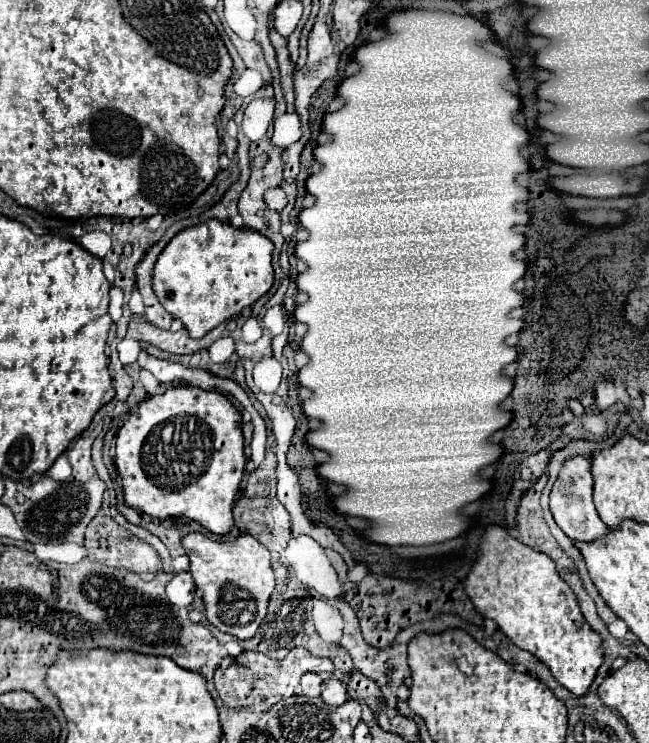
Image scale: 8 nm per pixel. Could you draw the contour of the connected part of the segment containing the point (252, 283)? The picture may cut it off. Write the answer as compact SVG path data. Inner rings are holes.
M208 219L176 233L158 255L152 287L166 311L180 319L190 337L202 337L222 321L238 315L274 283L272 241L252 229L236 229L226 221Z

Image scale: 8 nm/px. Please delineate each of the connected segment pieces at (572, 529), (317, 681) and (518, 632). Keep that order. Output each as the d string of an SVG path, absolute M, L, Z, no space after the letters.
M570 457L566 465L562 465L558 473L558 481L550 493L550 511L558 527L570 537L578 541L592 541L606 533L606 525L600 521L594 503L592 503L592 473L590 473L590 457Z
M306 673L300 681L300 691L302 691L302 695L308 695L308 697L320 697L320 685L322 685L320 675Z
M488 525L478 545L478 557L464 579L464 591L504 635L546 663L560 685L574 695L588 691L602 665L602 639L584 619L576 595L560 579L550 557L510 537L502 527Z

